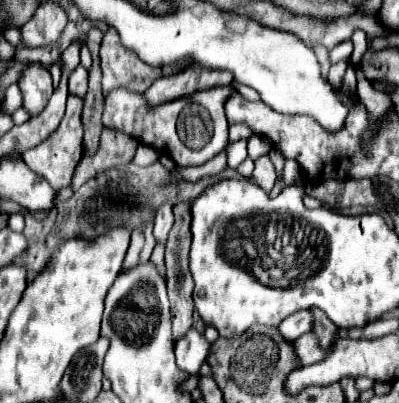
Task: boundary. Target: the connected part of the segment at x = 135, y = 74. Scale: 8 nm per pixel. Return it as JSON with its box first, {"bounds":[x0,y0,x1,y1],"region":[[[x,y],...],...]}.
{"bounds":[100,28,174,94],"region":[[[110,28],[102,40],[100,48],[100,60],[102,60],[102,90],[112,92],[116,88],[128,88],[130,92],[142,94],[156,78],[168,76],[174,72],[174,66],[162,66],[152,68],[144,64],[134,52],[126,50],[120,44],[118,32]]]}

